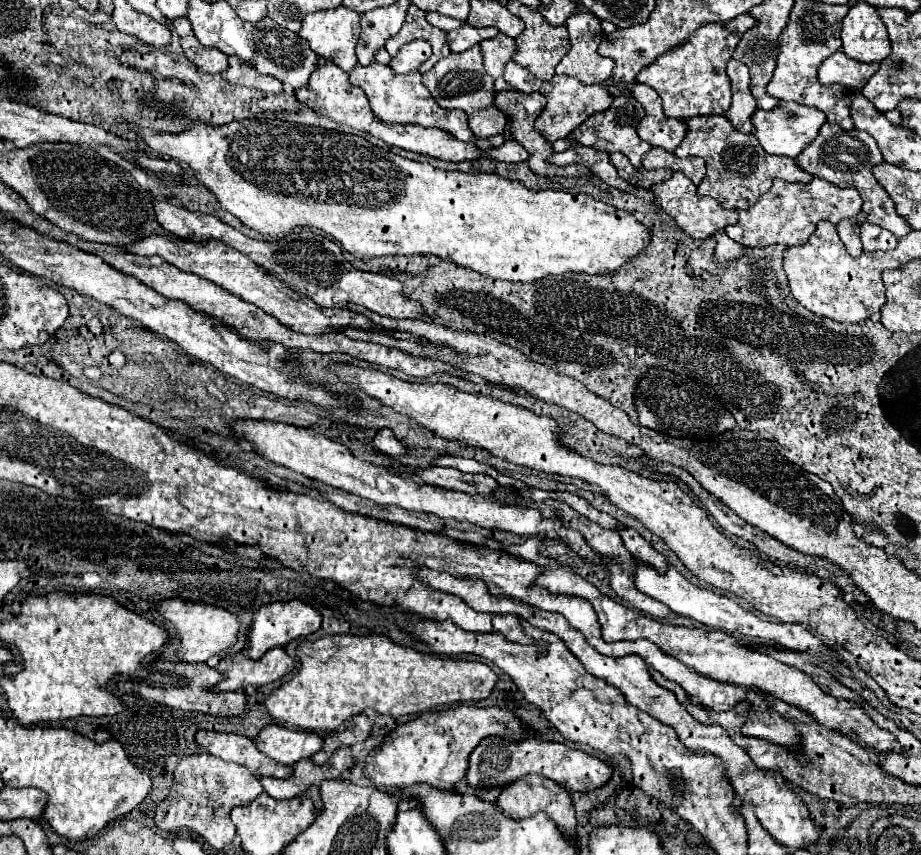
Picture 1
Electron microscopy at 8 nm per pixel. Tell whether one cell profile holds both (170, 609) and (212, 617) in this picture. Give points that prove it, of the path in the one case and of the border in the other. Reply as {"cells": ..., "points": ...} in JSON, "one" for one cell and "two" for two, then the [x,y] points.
{"cells":"one","points":[[191,618]]}

